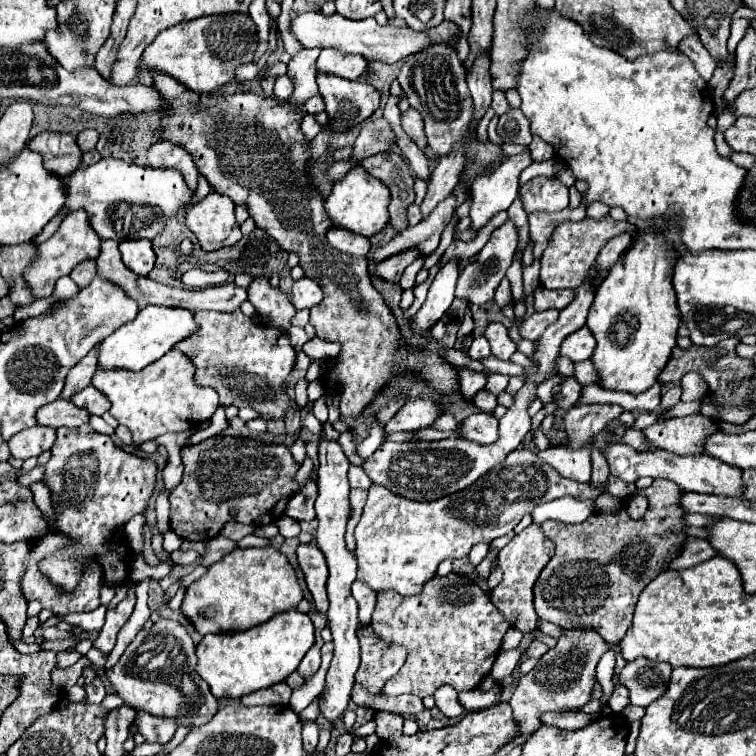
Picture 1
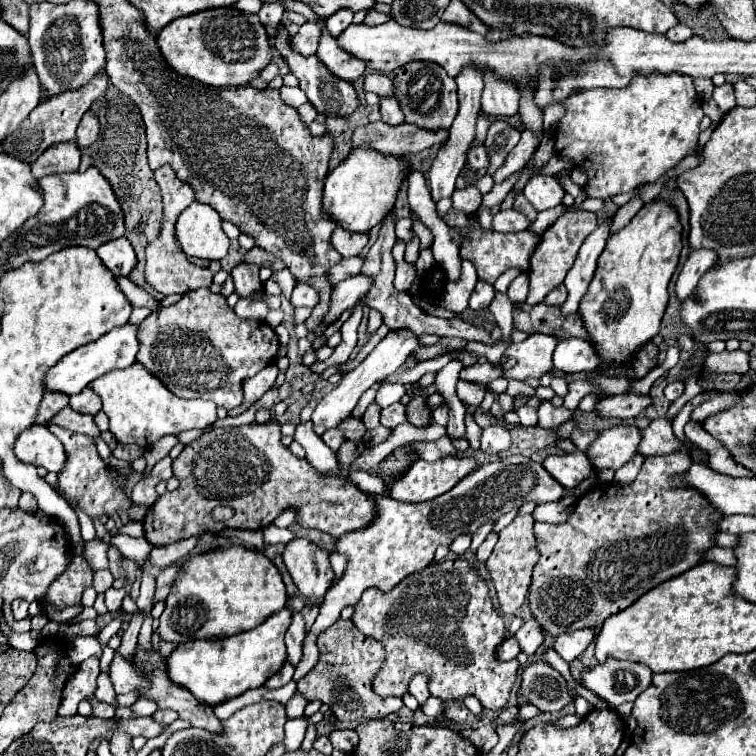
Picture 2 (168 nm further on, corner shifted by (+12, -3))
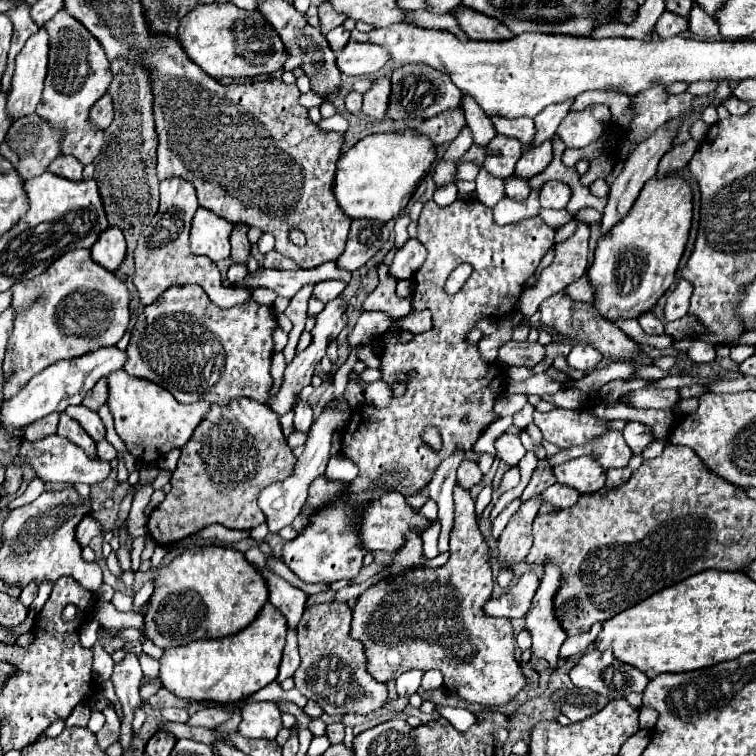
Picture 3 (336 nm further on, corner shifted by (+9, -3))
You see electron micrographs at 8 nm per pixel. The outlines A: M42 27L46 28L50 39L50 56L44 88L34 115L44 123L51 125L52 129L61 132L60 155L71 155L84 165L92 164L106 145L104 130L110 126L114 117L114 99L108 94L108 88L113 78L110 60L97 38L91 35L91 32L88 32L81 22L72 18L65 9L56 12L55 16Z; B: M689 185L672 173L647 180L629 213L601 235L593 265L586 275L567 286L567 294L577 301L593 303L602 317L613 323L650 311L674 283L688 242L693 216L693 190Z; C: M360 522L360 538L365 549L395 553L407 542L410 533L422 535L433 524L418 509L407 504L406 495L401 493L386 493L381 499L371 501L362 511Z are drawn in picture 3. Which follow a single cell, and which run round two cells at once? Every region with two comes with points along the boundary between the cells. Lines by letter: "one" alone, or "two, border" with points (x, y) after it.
A: two, border (107, 93), (89, 111), (89, 118), (103, 131)
B: two, border (586, 275), (594, 290), (593, 302)
C: one

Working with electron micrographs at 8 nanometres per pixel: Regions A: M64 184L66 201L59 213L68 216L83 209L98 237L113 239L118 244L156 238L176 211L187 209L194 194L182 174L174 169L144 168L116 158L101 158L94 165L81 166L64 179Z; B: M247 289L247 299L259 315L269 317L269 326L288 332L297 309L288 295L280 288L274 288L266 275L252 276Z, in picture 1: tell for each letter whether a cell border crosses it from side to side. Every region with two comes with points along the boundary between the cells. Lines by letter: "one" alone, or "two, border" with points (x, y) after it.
A: one
B: one

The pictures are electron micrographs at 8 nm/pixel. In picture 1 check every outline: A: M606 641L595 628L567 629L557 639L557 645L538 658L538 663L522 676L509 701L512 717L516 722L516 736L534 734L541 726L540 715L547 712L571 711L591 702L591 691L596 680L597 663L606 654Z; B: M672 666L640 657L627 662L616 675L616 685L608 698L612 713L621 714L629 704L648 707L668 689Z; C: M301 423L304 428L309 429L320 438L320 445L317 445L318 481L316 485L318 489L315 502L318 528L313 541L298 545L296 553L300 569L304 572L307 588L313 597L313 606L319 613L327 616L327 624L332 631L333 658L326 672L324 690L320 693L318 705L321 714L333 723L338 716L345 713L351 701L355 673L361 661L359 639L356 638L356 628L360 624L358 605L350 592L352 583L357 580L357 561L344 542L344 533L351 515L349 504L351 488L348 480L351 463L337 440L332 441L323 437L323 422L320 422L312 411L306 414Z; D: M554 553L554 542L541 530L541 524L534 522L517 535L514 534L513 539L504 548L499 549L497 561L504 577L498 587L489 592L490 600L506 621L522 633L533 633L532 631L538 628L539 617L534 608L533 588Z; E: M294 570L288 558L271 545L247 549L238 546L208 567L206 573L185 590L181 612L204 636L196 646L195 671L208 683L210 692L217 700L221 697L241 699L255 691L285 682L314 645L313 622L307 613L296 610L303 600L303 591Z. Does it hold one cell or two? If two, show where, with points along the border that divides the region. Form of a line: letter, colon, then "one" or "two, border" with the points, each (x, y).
A: one
B: two, border (618, 683), (627, 690), (630, 703)
C: two, border (315, 539), (317, 547), (324, 556), (328, 573), (325, 584), (328, 606), (325, 613)
D: one
E: two, border (295, 609), (278, 612), (265, 622), (250, 628), (209, 633), (204, 636)

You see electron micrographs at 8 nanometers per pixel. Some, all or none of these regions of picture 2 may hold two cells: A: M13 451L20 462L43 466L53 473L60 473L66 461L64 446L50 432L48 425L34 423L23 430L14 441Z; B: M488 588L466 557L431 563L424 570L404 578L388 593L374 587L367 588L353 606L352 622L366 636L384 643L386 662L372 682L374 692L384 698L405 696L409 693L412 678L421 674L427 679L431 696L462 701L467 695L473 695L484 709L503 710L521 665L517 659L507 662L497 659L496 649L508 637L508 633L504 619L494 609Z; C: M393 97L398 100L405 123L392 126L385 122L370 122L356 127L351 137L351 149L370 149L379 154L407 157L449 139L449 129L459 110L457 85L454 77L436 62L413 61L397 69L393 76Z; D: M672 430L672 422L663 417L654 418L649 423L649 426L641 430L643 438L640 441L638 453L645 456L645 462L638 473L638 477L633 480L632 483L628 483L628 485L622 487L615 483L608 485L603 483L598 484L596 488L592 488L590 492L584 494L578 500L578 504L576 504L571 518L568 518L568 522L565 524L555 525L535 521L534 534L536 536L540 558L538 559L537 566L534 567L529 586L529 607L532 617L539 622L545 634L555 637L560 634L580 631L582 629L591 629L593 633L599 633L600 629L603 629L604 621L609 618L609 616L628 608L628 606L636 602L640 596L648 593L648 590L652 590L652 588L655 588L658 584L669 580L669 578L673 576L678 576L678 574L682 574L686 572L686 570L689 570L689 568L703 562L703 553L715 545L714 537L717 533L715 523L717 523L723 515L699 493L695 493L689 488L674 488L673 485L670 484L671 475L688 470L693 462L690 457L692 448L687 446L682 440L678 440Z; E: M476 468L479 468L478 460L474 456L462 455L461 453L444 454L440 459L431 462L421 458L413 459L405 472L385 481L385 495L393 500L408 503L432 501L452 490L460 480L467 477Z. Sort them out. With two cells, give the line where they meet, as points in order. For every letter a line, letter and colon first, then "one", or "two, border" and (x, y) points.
A: one
B: one
C: two, border (405, 123), (412, 123), (433, 131), (440, 129), (448, 131)
D: two, border (689, 456), (683, 452), (675, 452), (668, 456), (647, 455), (645, 457)
E: one

